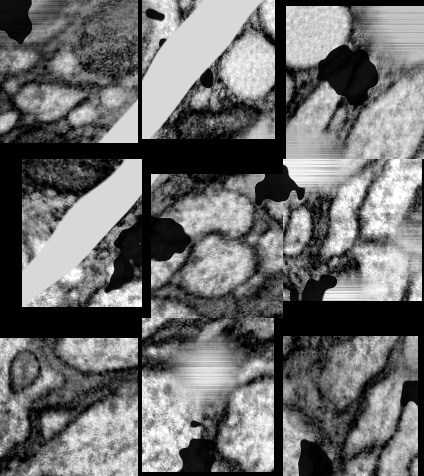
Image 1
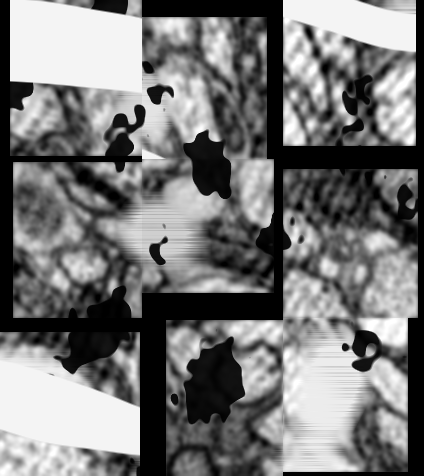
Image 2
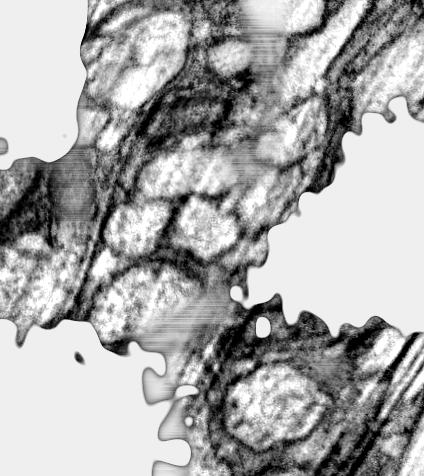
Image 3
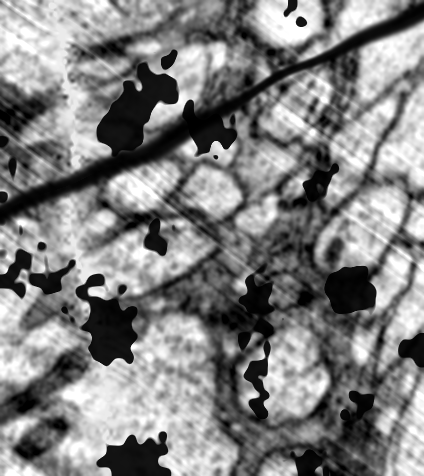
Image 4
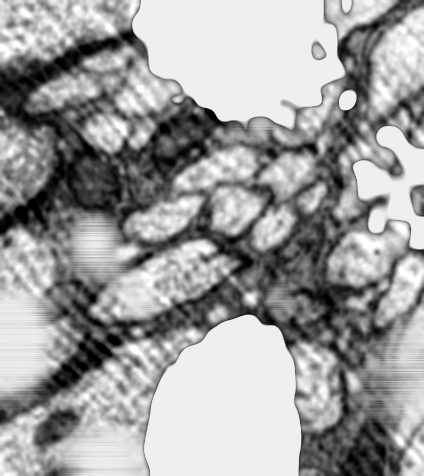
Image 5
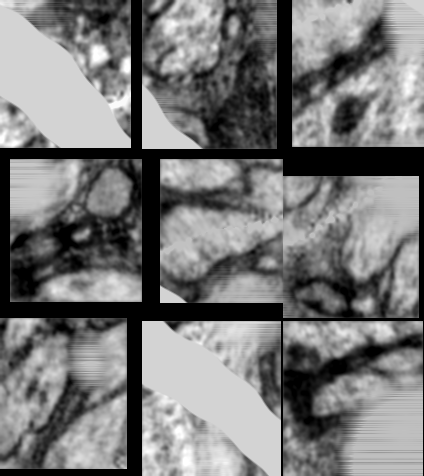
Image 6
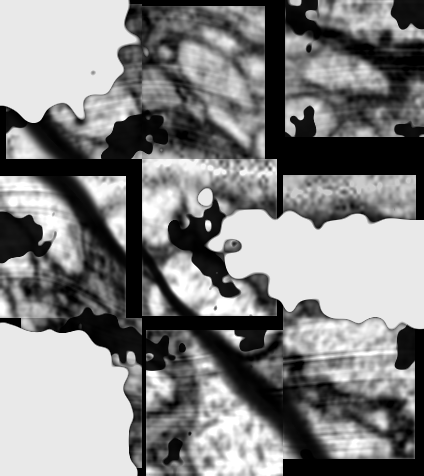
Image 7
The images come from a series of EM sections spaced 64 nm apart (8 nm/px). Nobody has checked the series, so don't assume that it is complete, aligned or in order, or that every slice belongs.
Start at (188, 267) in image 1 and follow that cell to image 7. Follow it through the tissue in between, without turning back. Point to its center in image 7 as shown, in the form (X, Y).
(158, 216)

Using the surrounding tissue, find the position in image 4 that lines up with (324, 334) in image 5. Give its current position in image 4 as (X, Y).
(317, 313)

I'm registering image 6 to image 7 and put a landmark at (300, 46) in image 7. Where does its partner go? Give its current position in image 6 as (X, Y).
(401, 363)

